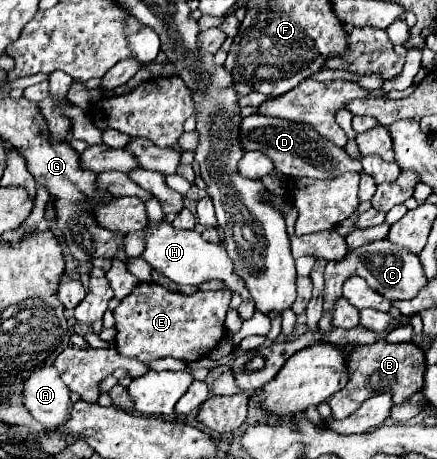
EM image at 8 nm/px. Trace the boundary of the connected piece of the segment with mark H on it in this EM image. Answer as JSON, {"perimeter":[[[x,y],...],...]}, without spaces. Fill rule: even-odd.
{"perimeter":[[[160,220],[160,222],[148,222],[144,232],[144,252],[142,258],[158,272],[168,276],[176,284],[202,284],[208,278],[218,278],[228,284],[230,290],[238,292],[242,298],[250,298],[244,282],[240,276],[234,272],[232,260],[228,258],[224,244],[210,244],[202,240],[202,236],[196,230],[176,230],[170,222]]]}

